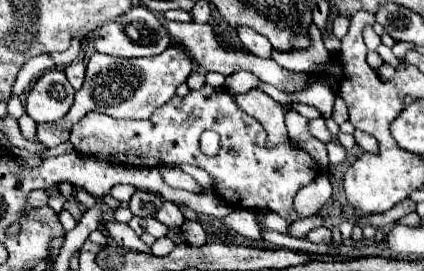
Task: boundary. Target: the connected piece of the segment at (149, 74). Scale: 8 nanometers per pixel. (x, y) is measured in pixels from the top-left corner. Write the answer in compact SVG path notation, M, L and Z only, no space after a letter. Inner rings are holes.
M168 46L162 54L152 58L114 58L104 54L92 54L86 68L84 86L76 92L76 100L66 114L66 118L50 124L38 124L38 140L48 148L68 142L72 126L82 120L88 112L104 112L116 118L136 118L144 120L162 108L176 92L176 88L186 82L192 72L192 60L180 46Z

